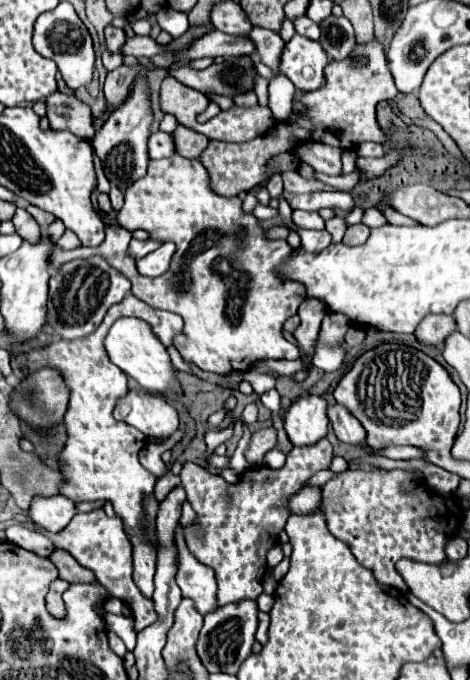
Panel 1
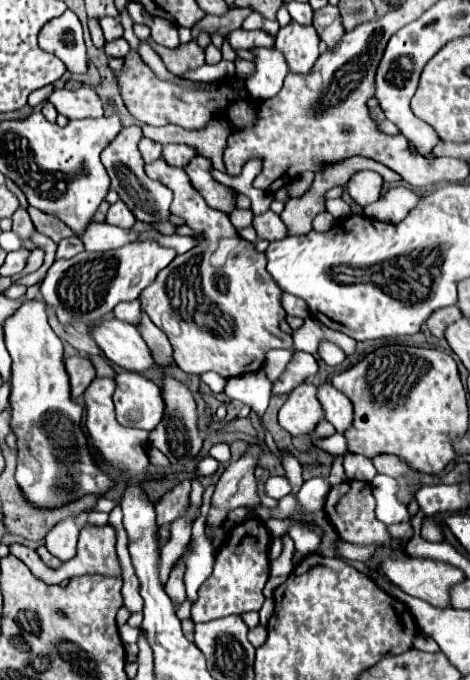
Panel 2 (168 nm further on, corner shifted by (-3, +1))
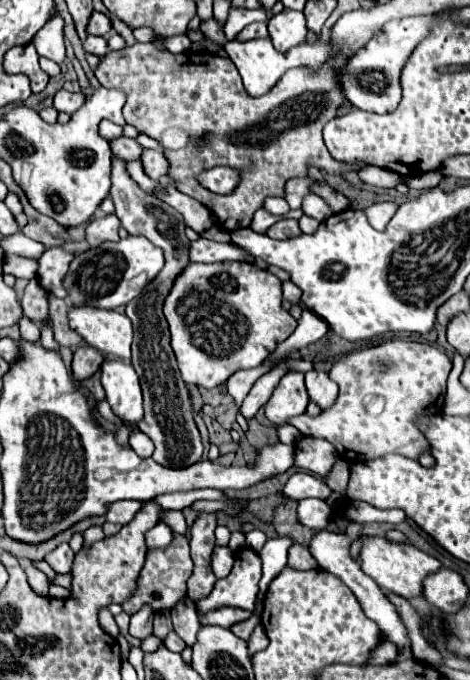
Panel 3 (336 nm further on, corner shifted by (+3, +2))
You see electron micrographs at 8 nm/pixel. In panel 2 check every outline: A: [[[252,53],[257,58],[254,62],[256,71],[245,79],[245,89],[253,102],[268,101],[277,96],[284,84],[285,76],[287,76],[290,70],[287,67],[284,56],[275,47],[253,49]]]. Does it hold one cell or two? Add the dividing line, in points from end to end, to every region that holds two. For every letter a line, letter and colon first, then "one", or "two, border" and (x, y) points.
A: one

